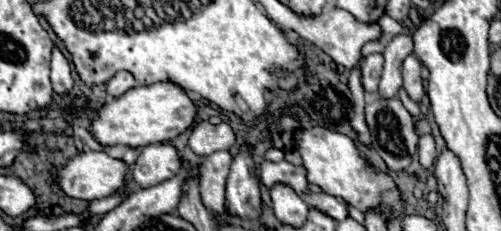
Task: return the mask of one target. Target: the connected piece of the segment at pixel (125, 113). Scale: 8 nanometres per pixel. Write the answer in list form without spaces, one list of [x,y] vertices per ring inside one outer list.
[[[156,82],[150,86],[136,86],[128,90],[124,96],[114,98],[112,102],[104,104],[98,118],[92,122],[90,130],[94,138],[104,146],[126,144],[126,146],[148,146],[156,142],[170,142],[188,130],[194,124],[198,106],[174,82]]]

